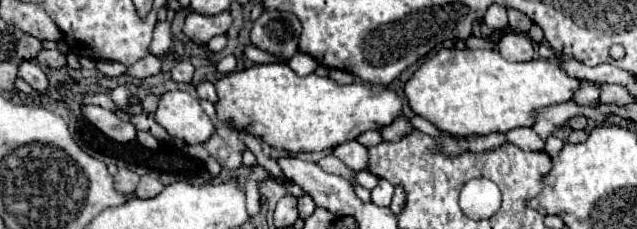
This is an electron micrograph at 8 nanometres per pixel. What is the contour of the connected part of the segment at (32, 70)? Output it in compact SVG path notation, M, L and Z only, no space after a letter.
M25 60L19 64L19 72L17 72L31 88L35 88L37 92L45 92L49 86L49 80L45 76L45 72L41 70L41 66L33 60Z

